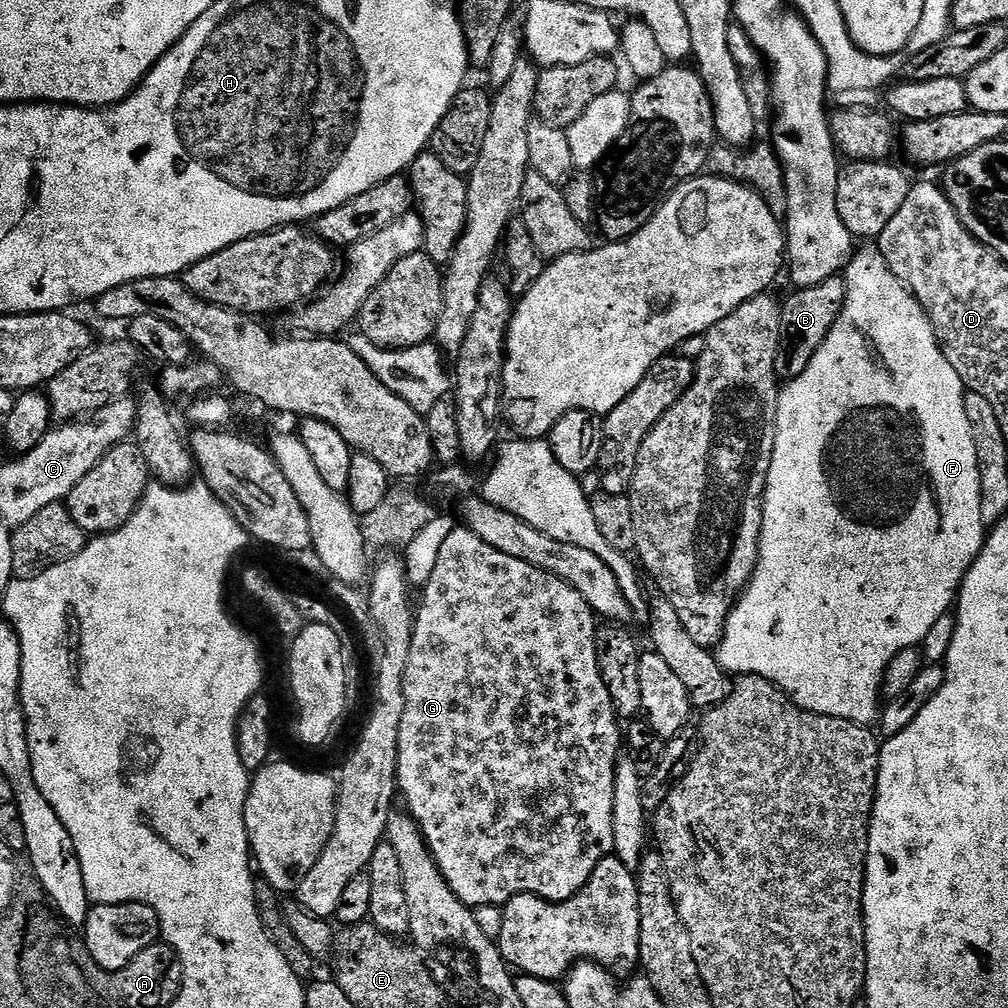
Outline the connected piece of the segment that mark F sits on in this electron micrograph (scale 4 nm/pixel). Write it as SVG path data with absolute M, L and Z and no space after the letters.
M864 246L864 249L857 251L852 259L848 261L842 275L846 286L846 298L842 310L838 314L838 322L830 330L828 337L822 342L822 346L810 358L810 366L798 374L798 378L787 381L780 390L780 403L776 410L776 437L774 438L774 450L770 458L770 470L768 471L768 481L764 491L764 513L762 514L762 530L760 531L760 557L756 563L756 569L748 580L747 586L740 594L740 599L732 608L728 615L728 620L724 624L724 636L718 645L718 659L724 671L729 674L742 676L761 676L763 680L768 680L775 684L788 699L793 700L802 710L822 714L830 718L842 718L855 724L872 726L877 723L882 711L882 685L884 683L884 671L886 666L890 666L890 658L898 654L898 650L906 650L923 645L924 639L934 627L934 622L938 618L949 615L950 609L955 605L956 597L960 590L960 584L964 581L964 576L972 568L972 564L978 558L978 554L984 549L984 537L986 535L986 525L982 518L982 478L978 470L978 450L974 450L974 434L970 426L970 418L966 418L966 406L964 405L964 393L966 391L963 382L958 378L958 370L946 358L940 349L940 343L936 340L936 335L932 329L930 318L922 310L922 306L912 296L911 290L892 273L890 266L886 266L886 258L872 246Z

